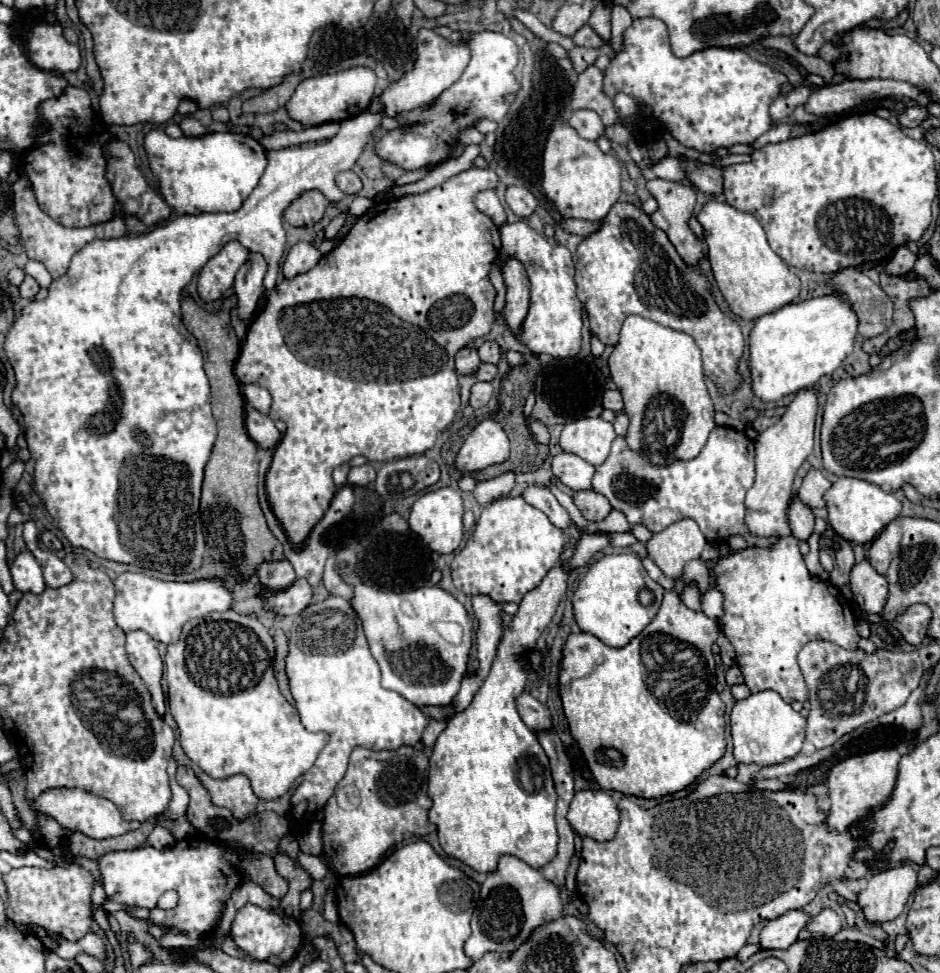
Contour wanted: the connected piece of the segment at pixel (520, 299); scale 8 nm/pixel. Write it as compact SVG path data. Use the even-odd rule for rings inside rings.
M508 257L502 267L504 283L506 283L506 305L504 305L504 319L512 331L518 333L530 303L530 281L526 275L524 265L514 257Z

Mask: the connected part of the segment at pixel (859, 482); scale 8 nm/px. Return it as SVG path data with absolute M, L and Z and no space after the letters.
M840 477L826 493L826 509L828 521L838 535L854 543L868 543L872 541L890 521L894 521L902 511L900 493L886 493L878 485L872 485L864 479L854 477Z

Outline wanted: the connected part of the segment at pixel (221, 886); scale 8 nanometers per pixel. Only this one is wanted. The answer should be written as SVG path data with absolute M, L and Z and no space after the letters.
M182 839L162 851L154 847L140 847L132 851L114 851L98 859L102 883L108 899L124 903L128 907L154 909L158 897L164 891L178 893L178 905L172 911L164 911L164 923L176 927L182 935L200 935L214 931L224 913L224 903L232 891L242 883L240 871L226 861L226 849L222 845L202 839Z

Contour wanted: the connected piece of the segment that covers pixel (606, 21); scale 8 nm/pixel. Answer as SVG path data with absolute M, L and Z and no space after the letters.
M602 5L602 9L596 9L588 25L592 25L592 29L604 39L604 43L610 43L610 9L608 7Z

